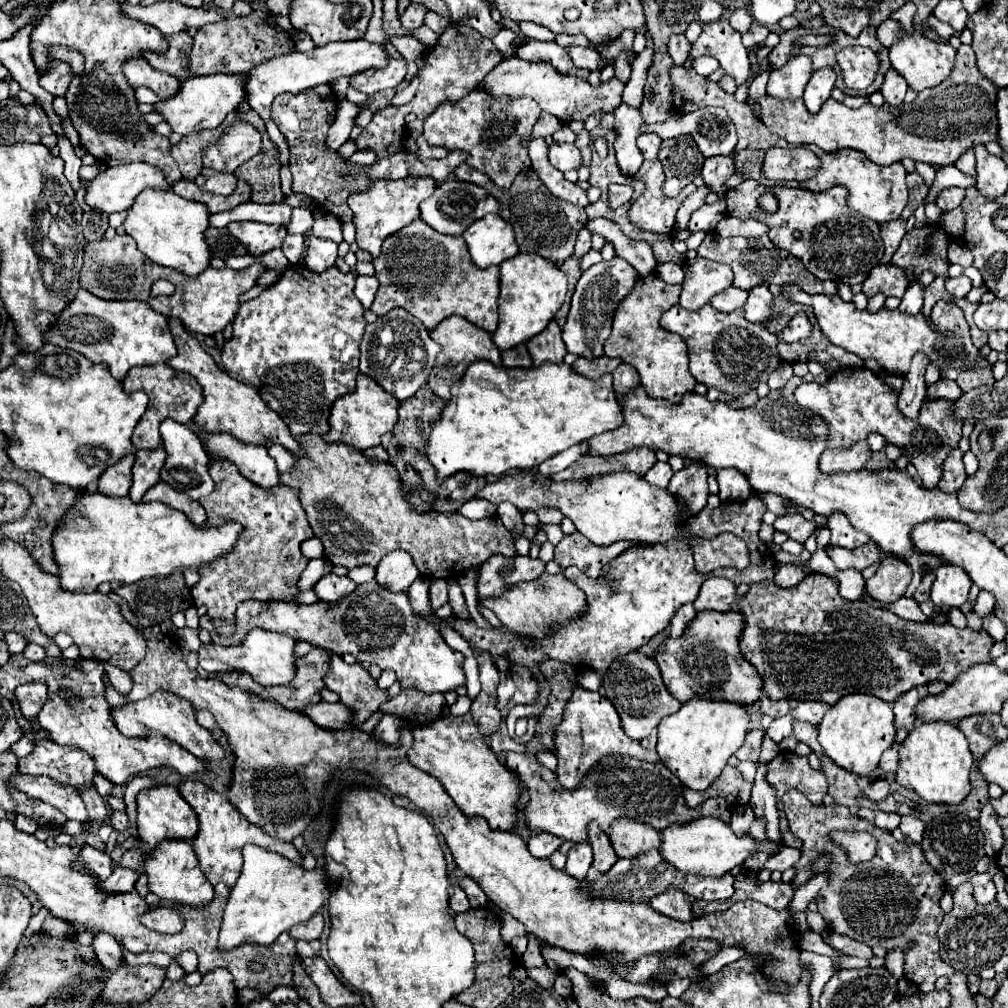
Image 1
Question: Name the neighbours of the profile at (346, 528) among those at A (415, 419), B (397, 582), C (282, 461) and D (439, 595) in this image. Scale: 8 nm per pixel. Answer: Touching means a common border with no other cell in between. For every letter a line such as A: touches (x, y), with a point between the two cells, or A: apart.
A: touches (397, 472)
B: touches (405, 552)
C: touches (291, 467)
D: touches (439, 578)

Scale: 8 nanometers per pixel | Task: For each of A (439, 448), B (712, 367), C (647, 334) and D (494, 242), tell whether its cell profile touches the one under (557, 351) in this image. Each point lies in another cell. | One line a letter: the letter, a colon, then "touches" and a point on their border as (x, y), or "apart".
A: touches (548, 361)
B: apart
C: apart
D: apart

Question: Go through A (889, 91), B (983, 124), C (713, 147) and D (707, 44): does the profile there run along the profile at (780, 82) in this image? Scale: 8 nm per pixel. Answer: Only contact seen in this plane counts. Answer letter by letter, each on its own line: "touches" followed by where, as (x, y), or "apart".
A: apart
B: touches (782, 99)
C: apart
D: apart

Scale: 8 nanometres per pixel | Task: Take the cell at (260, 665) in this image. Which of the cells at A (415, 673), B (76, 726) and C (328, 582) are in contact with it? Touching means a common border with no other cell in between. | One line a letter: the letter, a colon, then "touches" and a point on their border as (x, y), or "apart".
A: touches (249, 631)
B: apart
C: apart

